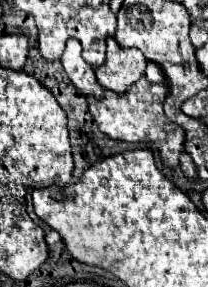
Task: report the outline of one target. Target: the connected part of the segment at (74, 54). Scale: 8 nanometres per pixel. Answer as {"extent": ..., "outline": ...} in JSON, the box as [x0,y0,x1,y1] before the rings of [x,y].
{"extent":[61,40,103,98],"outline":[[[69,40],[67,48],[63,52],[61,64],[69,76],[69,80],[73,82],[73,86],[83,92],[85,96],[95,96],[101,98],[103,96],[103,88],[99,86],[99,82],[95,80],[95,72],[87,66],[87,62],[81,56],[81,46],[77,40]]]}

